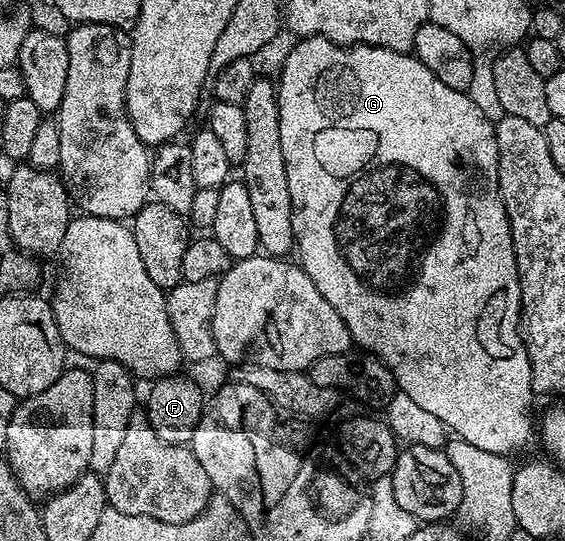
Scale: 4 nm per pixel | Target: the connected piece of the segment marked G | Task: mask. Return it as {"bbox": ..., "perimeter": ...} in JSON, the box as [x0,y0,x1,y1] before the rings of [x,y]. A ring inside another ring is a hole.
{"bbox":[276,35,536,456],"perimeter":[[[308,35],[297,40],[298,43],[286,55],[282,63],[282,76],[277,76],[276,86],[278,89],[278,116],[280,117],[280,149],[284,149],[284,165],[288,169],[288,193],[292,193],[292,225],[294,226],[294,242],[296,244],[296,259],[302,268],[312,277],[312,285],[320,289],[324,301],[340,313],[344,325],[348,325],[348,333],[355,344],[358,343],[363,352],[369,353],[378,362],[389,369],[393,382],[398,382],[397,390],[416,401],[417,405],[432,413],[443,423],[447,432],[453,433],[457,438],[468,441],[468,445],[476,445],[479,449],[488,449],[488,453],[509,456],[510,451],[518,451],[530,439],[530,434],[535,434],[536,419],[530,416],[530,406],[536,400],[534,386],[530,384],[532,369],[530,368],[530,354],[526,351],[526,341],[523,328],[520,326],[522,318],[522,294],[520,293],[520,281],[518,280],[518,266],[516,265],[516,253],[512,245],[512,233],[508,213],[504,209],[504,201],[498,192],[498,150],[496,149],[495,124],[491,123],[476,105],[472,105],[469,94],[456,89],[448,89],[428,65],[424,65],[413,53],[403,53],[384,49],[383,47],[369,47],[363,43],[352,47],[342,47],[338,43],[328,41],[319,35]]]}

